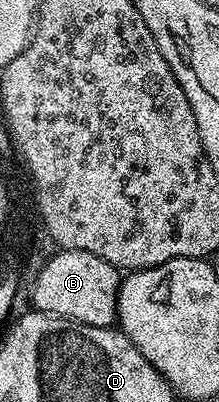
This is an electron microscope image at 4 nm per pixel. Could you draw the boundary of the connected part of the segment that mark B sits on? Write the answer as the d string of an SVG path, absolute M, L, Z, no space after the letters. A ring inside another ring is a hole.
M59 250L47 260L35 277L32 284L33 306L62 319L71 319L74 323L113 328L118 317L119 286L118 268L96 257L96 253Z

